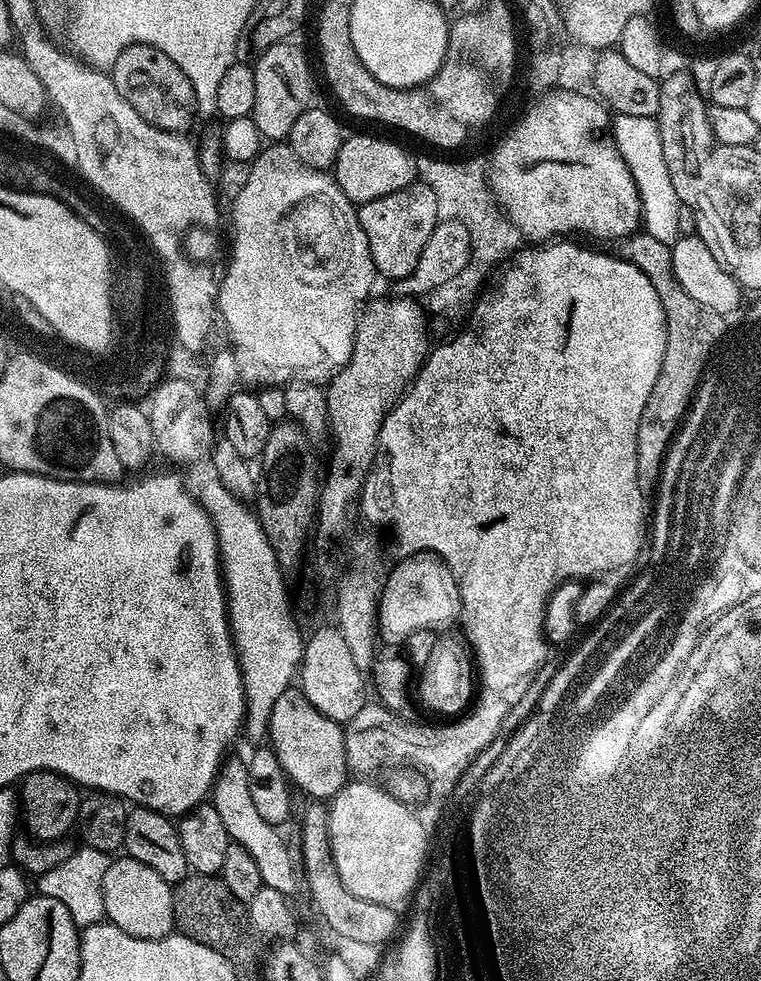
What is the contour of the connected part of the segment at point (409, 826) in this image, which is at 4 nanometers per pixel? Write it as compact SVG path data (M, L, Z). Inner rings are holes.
M362 782L345 783L332 797L328 808L328 850L331 867L334 869L339 887L352 896L371 904L395 905L407 894L404 884L421 879L418 870L418 852L422 849L424 832L418 818L408 816L400 808L402 801L396 800L379 783L366 788ZM372 884L380 892L372 892Z

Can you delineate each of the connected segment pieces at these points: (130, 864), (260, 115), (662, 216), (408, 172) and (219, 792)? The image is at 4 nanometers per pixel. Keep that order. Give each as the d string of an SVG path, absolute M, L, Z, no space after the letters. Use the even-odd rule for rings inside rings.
M129 855L113 859L103 880L103 906L109 923L134 938L161 940L175 929L175 897L172 886L150 866L143 865Z
M285 42L270 46L254 65L254 110L252 121L258 126L261 137L268 142L287 141L290 130L294 130L294 122L313 103L312 100L312 68L304 57L304 52L296 42Z
M619 116L611 121L610 135L616 142L616 149L622 154L634 182L638 186L640 195L640 215L642 217L643 231L650 234L650 238L658 238L658 242L666 242L673 245L680 239L678 230L678 210L681 208L678 194L674 194L674 182L670 182L670 170L666 170L666 157L662 155L662 138L660 128L655 119L634 118L633 116Z
M349 135L338 150L334 175L342 194L346 194L352 204L359 206L374 198L394 194L394 190L402 190L413 183L418 176L416 161L415 155L411 156L402 145L392 140L383 140L380 136Z
M225 759L220 766L220 773L212 784L210 802L214 810L218 810L222 818L222 826L226 826L226 834L231 843L242 846L246 854L254 860L254 866L260 875L263 887L273 888L285 898L291 897L291 892L296 888L296 872L292 869L292 860L288 857L288 848L279 836L277 825L268 824L262 814L254 807L250 795L250 780L248 778L248 765L243 759Z

